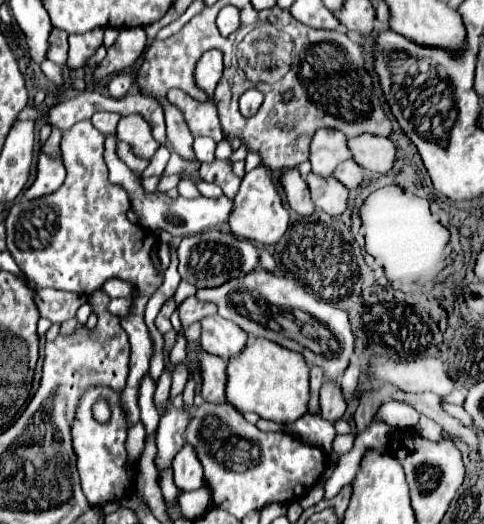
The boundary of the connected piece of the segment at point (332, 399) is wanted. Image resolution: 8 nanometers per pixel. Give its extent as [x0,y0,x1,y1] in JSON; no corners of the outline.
[319,386,345,422]

